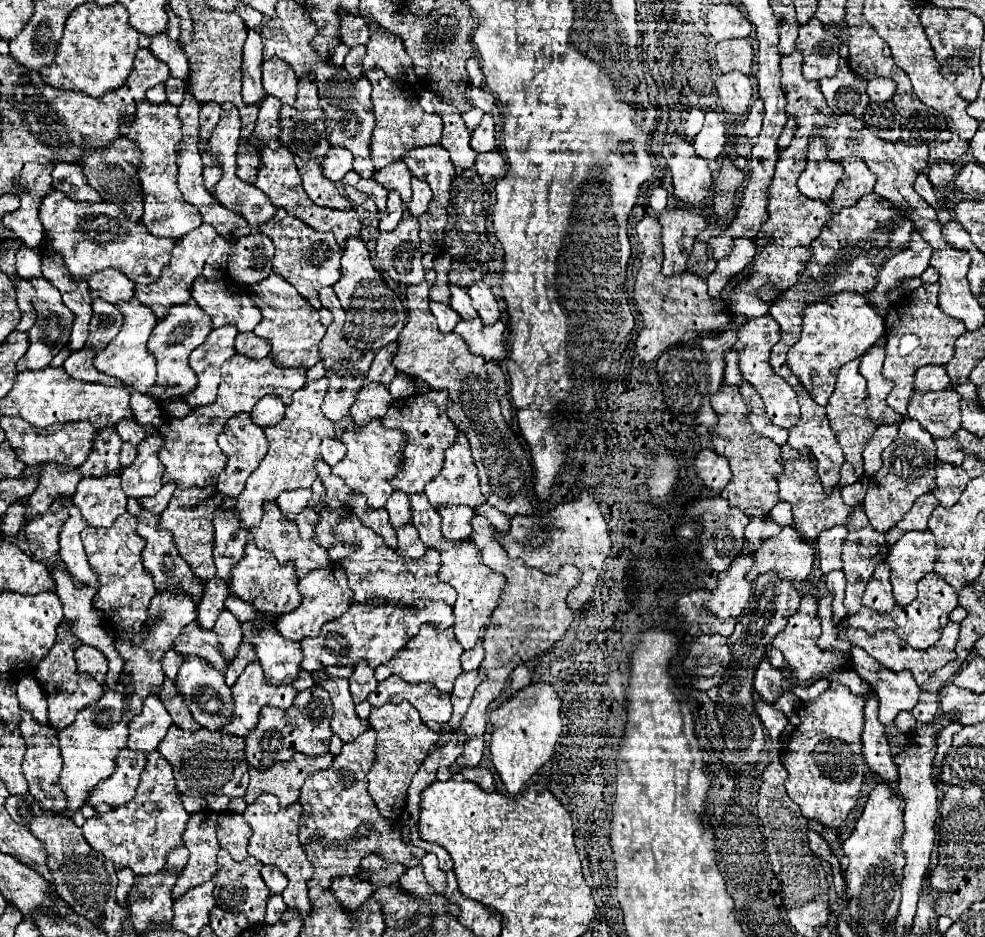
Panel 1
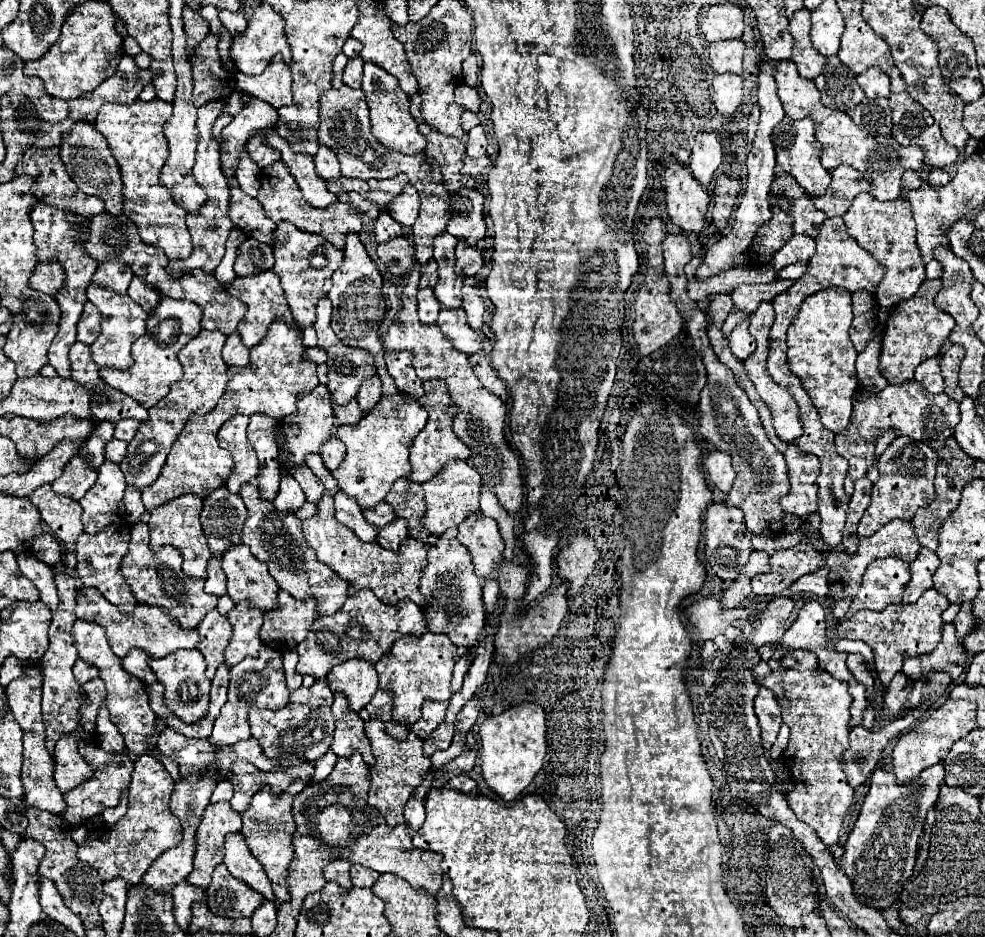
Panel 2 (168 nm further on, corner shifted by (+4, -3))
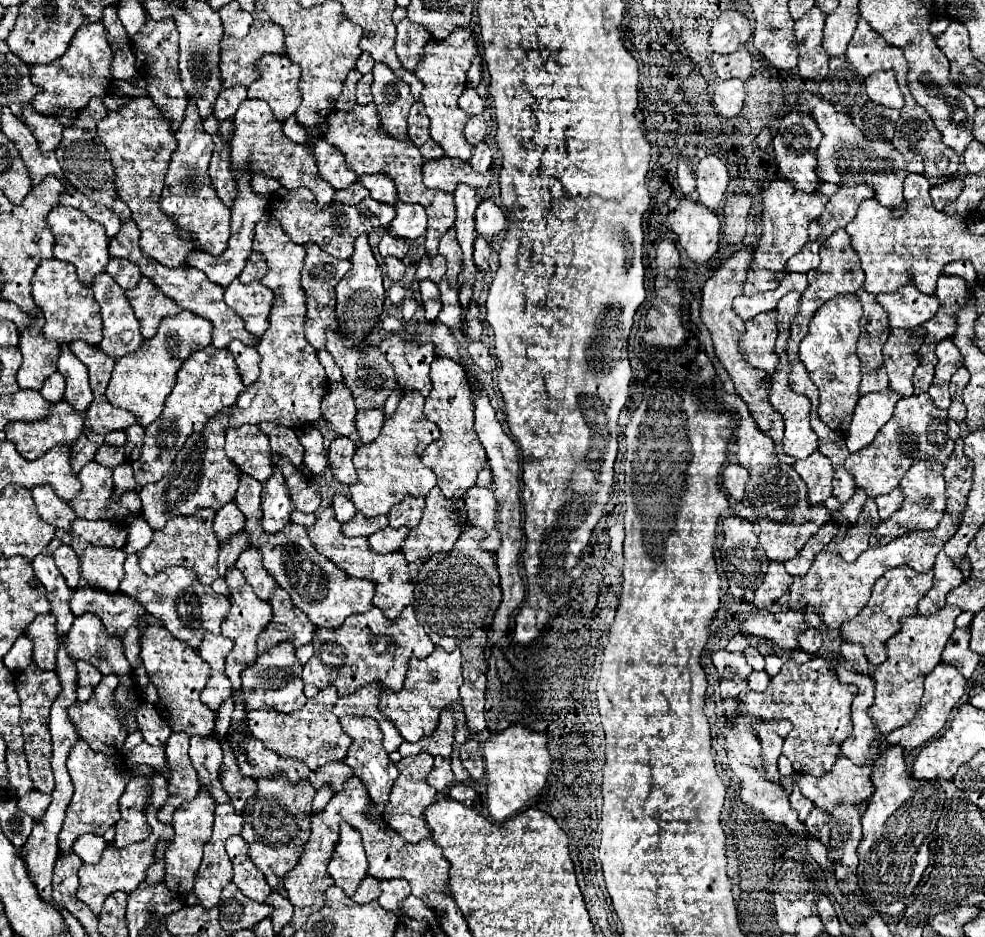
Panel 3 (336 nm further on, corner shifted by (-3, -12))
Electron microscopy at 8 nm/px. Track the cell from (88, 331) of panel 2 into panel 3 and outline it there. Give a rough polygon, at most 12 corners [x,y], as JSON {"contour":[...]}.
{"contour":[[71,263],[33,275],[43,333],[57,343],[101,343],[93,291]]}

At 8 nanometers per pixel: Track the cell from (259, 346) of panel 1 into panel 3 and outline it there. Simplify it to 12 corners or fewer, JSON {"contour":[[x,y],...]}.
{"contour":[[231,341],[243,383],[251,385],[259,377],[257,349]]}

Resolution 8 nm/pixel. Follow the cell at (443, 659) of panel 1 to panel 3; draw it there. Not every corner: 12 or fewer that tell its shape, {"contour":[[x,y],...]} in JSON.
{"contour":[[459,649],[409,661],[401,691],[379,693],[405,741],[431,735],[459,699]]}

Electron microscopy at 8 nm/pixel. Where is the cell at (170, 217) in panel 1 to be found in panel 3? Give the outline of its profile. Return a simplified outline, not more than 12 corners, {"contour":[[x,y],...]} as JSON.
{"contour":[[151,97],[97,125],[141,251],[187,267],[191,235],[159,209],[175,137]]}

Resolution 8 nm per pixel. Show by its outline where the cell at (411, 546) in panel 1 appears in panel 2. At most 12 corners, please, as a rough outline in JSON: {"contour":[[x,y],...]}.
{"contour":[[396,518],[378,530],[378,544],[398,550],[408,538],[404,518]]}

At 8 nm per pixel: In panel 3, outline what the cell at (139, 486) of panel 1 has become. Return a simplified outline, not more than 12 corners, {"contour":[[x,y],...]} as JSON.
{"contour":[[229,349],[191,353],[145,427],[137,485],[161,481],[187,437],[245,385]]}

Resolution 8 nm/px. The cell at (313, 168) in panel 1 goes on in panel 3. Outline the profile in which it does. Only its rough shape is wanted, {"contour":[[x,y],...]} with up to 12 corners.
{"contour":[[245,99],[233,117],[231,165],[307,187],[317,209],[335,189],[313,151],[283,135],[265,101]]}

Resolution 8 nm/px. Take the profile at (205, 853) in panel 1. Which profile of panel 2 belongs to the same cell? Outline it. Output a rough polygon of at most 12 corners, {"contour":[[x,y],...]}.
{"contour":[[228,802],[208,804],[196,832],[188,882],[208,888],[224,836],[242,828]]}

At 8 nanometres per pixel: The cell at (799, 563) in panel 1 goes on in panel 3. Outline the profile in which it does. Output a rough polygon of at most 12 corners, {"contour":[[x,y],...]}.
{"contour":[[959,521],[869,547],[855,563],[817,553],[771,605],[811,605],[837,629],[899,565],[933,569]]}

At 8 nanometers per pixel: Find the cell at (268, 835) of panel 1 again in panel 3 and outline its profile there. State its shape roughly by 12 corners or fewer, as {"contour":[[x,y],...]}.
{"contour":[[257,779],[241,837],[267,883],[303,853],[315,789]]}

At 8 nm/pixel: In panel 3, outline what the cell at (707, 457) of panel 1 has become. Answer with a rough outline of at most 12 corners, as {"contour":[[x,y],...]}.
{"contour":[[729,464],[723,469],[723,487],[741,501],[749,471]]}

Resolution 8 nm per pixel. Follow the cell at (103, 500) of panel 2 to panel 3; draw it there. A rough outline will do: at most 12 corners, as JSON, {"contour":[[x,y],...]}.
{"contour":[[129,463],[113,469],[113,501],[137,487]]}

